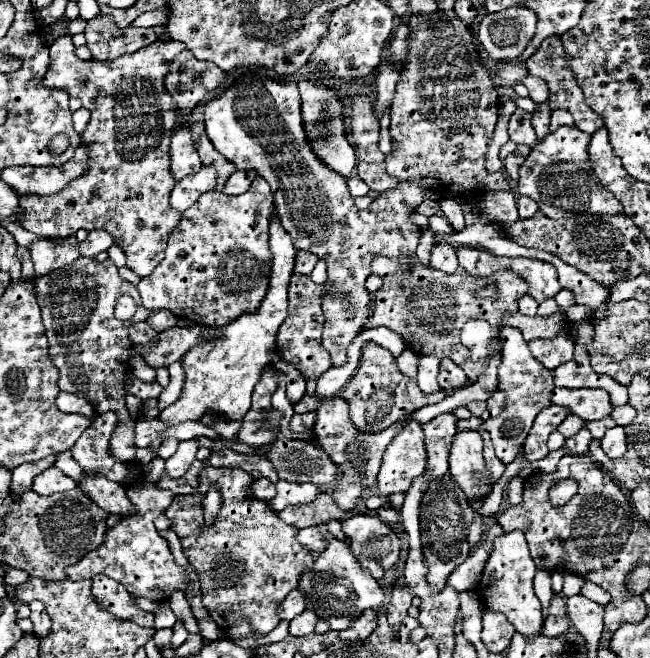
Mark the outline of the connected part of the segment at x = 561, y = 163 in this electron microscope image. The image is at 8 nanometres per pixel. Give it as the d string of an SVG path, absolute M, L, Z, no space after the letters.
M559 127L555 133L549 133L533 145L529 157L521 165L517 191L521 195L531 197L537 201L543 215L551 219L563 219L563 217L575 217L581 213L621 213L621 203L605 191L605 187L595 179L595 173L591 171L589 163L589 145L591 135L583 133L577 127Z

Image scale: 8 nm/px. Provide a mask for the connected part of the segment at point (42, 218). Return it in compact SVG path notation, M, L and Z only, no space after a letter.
M61 35L51 45L51 61L43 85L51 89L67 91L69 97L79 97L83 107L91 111L91 119L81 135L81 141L91 147L89 167L85 175L71 183L67 189L51 197L21 197L23 219L21 225L41 237L61 239L71 237L79 229L103 229L113 235L115 245L119 245L127 255L127 267L139 277L151 275L153 269L163 261L169 233L177 227L181 213L169 207L169 193L175 187L175 179L169 173L169 141L179 127L179 113L165 89L165 77L171 61L183 51L179 41L155 41L131 55L123 55L115 61L81 61L73 55L73 43L69 35Z

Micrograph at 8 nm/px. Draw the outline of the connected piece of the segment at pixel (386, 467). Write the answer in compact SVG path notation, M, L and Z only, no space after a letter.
M407 423L407 427L389 443L383 465L377 475L377 493L391 495L407 491L413 477L419 477L427 465L427 451L423 429L419 423Z

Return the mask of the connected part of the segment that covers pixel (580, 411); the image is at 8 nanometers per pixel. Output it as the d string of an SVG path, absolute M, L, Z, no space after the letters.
M555 387L551 401L555 405L563 405L569 413L579 415L585 421L599 421L611 415L613 405L609 401L609 393L605 389L565 389Z

